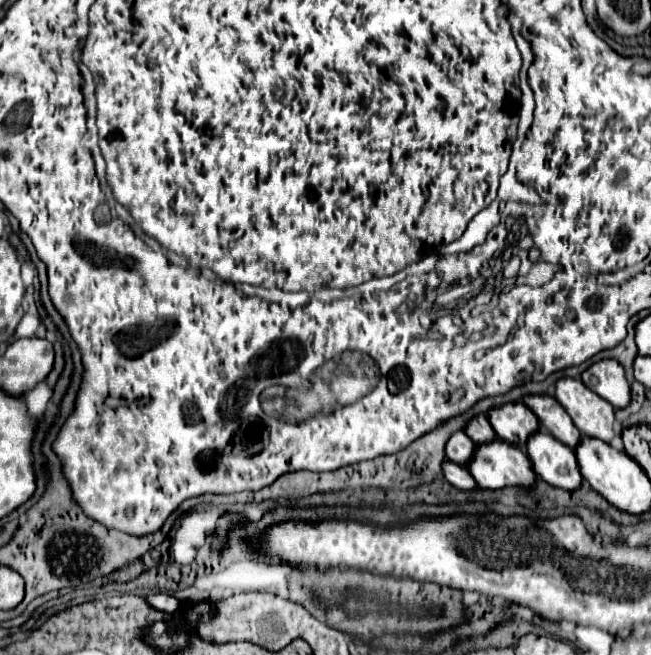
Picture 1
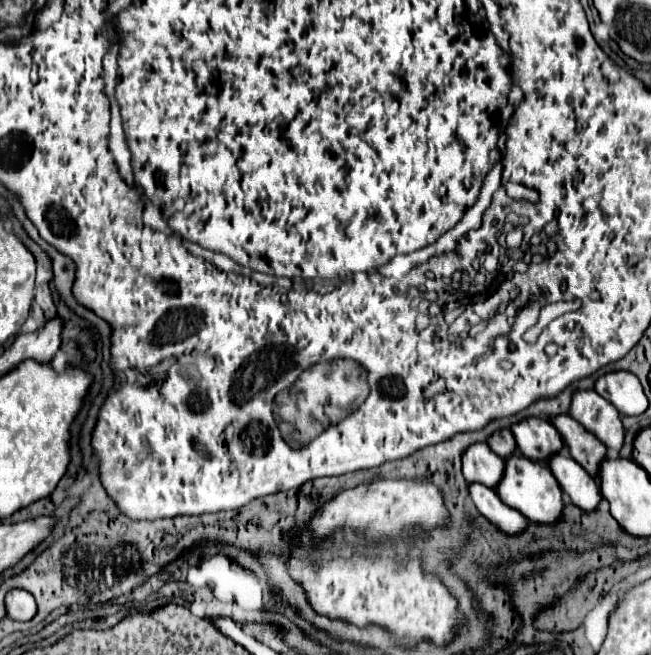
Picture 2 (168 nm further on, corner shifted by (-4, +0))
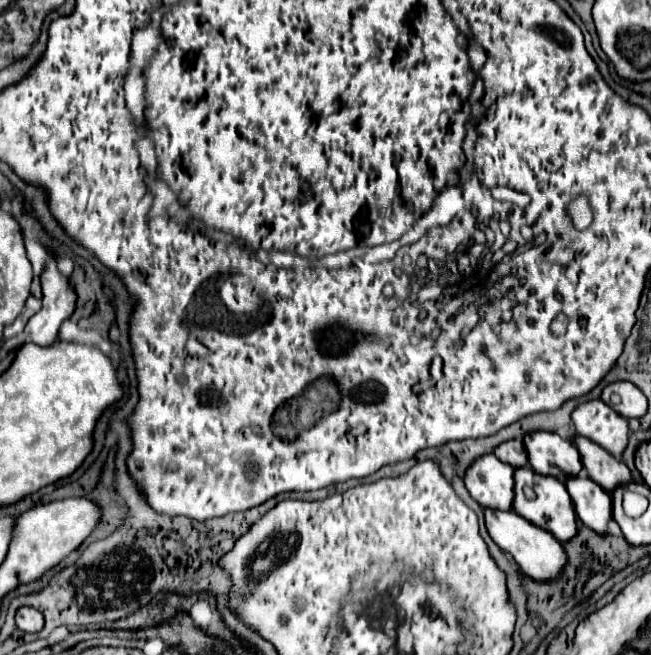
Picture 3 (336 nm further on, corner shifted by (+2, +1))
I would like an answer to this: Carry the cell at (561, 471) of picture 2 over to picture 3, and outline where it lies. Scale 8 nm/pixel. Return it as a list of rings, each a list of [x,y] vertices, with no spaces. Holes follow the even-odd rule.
[[[581,474],[569,476],[565,480],[565,488],[581,522],[599,534],[607,532],[607,522],[611,518],[611,496],[591,478]]]

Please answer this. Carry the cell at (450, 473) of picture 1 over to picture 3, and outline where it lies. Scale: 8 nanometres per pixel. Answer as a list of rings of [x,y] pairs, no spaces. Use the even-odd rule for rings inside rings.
[[[483,508],[483,514],[489,536],[495,540],[495,544],[501,550],[509,552],[517,560],[519,568],[527,576],[535,580],[555,580],[559,576],[559,570],[563,568],[567,558],[565,558],[565,550],[561,548],[561,542],[555,540],[553,534],[549,534],[543,528],[537,528],[535,524],[527,522],[515,512],[491,512],[491,508]]]

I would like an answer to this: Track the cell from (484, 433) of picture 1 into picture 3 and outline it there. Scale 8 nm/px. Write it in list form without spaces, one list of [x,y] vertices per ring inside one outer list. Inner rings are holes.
[[[507,440],[507,442],[499,444],[499,448],[495,448],[493,454],[499,460],[503,460],[505,464],[511,464],[513,468],[527,466],[527,454],[525,454],[525,448],[523,448],[521,440]]]

